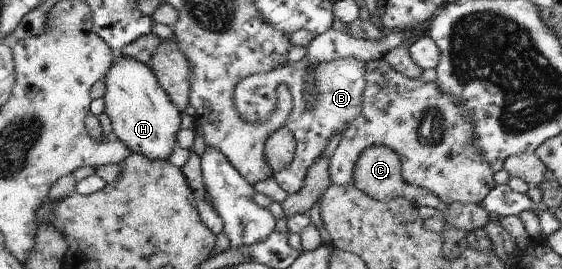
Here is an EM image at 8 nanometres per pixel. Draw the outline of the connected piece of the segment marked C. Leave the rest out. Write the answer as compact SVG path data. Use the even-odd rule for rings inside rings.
M389 146L366 147L361 152L354 167L352 184L357 189L363 191L363 193L369 194L371 197L381 201L389 201L394 197L401 196L418 207L429 206L436 210L441 210L445 205L439 197L433 195L428 189L409 185L403 179L401 158Z

